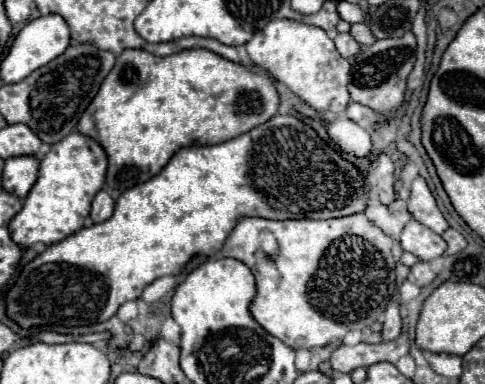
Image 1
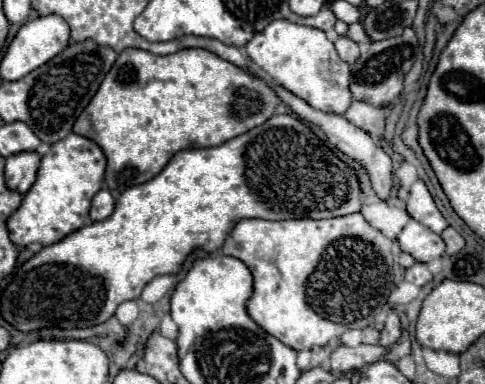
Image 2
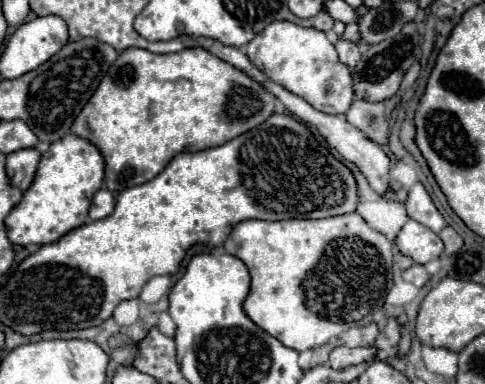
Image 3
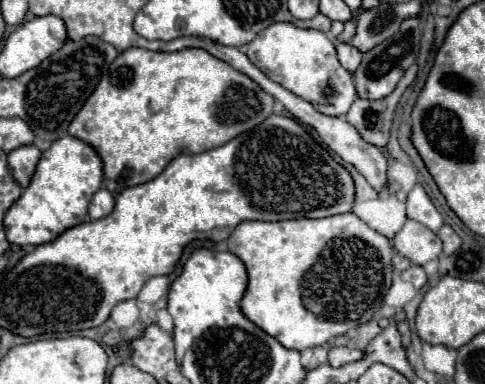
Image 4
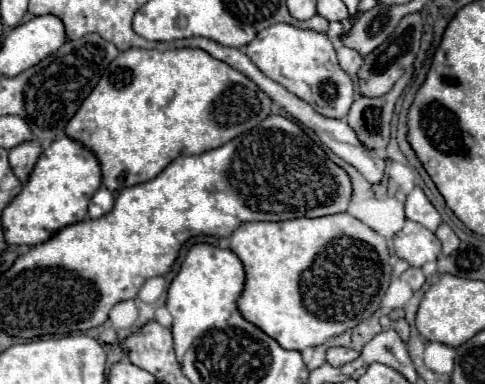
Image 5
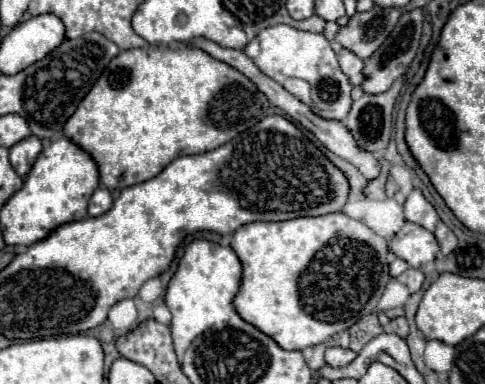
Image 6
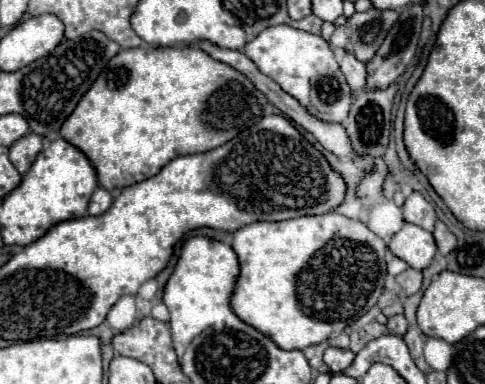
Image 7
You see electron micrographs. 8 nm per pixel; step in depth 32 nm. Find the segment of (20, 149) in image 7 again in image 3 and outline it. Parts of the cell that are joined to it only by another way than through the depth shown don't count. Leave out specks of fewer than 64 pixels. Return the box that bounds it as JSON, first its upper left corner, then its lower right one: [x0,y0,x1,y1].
[6,148,40,190]

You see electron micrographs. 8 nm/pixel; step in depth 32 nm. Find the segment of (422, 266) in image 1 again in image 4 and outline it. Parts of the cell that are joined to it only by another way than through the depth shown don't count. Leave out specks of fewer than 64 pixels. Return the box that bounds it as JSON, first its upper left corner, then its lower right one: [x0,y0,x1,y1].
[402,266,428,288]

